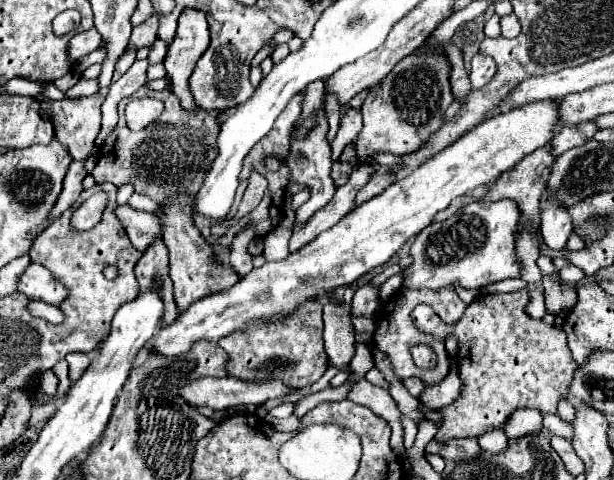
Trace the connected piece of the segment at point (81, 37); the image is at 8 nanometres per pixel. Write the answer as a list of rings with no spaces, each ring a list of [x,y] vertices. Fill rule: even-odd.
[[[91,28],[91,30],[87,30],[87,32],[79,32],[77,36],[73,36],[71,42],[69,42],[69,50],[67,50],[67,52],[69,52],[71,62],[77,62],[81,56],[93,52],[93,50],[99,48],[99,46],[101,46],[99,32],[97,32],[95,28]]]

